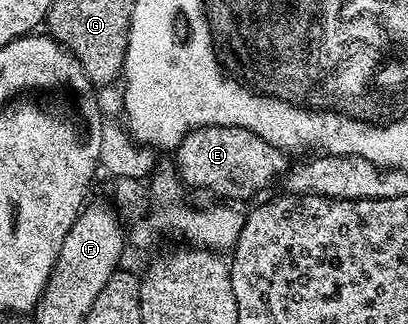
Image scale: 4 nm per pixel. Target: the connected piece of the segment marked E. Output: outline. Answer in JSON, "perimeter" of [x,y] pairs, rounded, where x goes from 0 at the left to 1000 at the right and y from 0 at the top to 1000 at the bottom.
{"perimeter":[[[498,392],[473,398],[434,448],[431,531],[456,574],[473,583],[505,583],[525,596],[532,614],[549,614],[561,627],[581,627],[605,608],[620,605],[637,583],[650,583],[667,565],[669,546],[686,549],[701,531],[701,475],[664,454],[627,423],[610,398],[581,392]]]}

